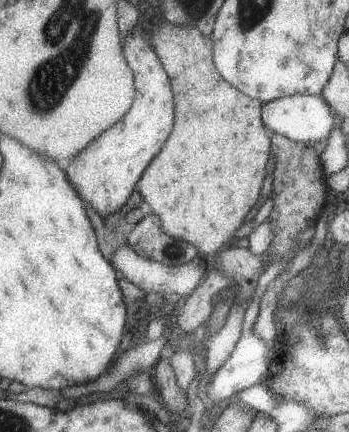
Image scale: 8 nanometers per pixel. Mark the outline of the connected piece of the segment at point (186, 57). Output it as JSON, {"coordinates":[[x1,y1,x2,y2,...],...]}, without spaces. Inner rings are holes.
{"coordinates":[[167,20,160,22,152,32,150,30,148,32,160,60,163,60,168,74,172,76,171,83,174,86,174,92,176,92,176,126,174,126,174,130,168,138,168,144,162,148,160,156,156,156,156,160,152,160,152,164,144,171,137,190,142,196,142,200,150,206,152,214,158,215,162,219,164,232,178,238,178,240,194,244,198,248,201,258,207,256,207,254,214,256,223,250,226,243,233,245,235,242,234,233,240,228,244,218,250,214,250,210,258,204,258,198,262,194,262,186,264,186,264,178,266,178,269,170,273,146,271,139,268,138,268,132,266,132,267,126,263,122,263,104,258,100,254,100,254,98,250,98,250,96,246,96,246,94,242,94,238,88,234,88,230,84,229,80,220,76,215,63,215,40,212,36,209,37,206,33,203,33,196,25,179,25]]}

